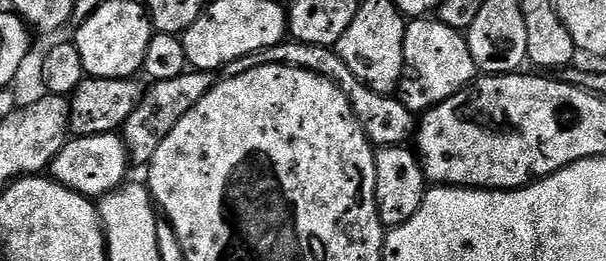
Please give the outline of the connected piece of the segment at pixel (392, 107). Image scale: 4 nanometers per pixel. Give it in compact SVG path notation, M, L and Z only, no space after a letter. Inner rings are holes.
M286 40L280 42L277 46L259 52L251 52L251 56L243 56L237 62L232 62L227 67L227 74L228 76L239 76L251 68L259 68L266 64L271 66L299 66L303 70L309 70L313 74L318 74L321 78L328 78L329 81L334 82L339 88L339 92L343 92L343 96L347 96L359 124L365 129L365 134L374 147L404 146L414 137L418 123L414 111L406 108L400 97L380 94L371 88L367 88L367 84L359 81L355 72L351 72L351 68L347 68L347 64L343 64L343 60L332 46L316 46L306 42Z

